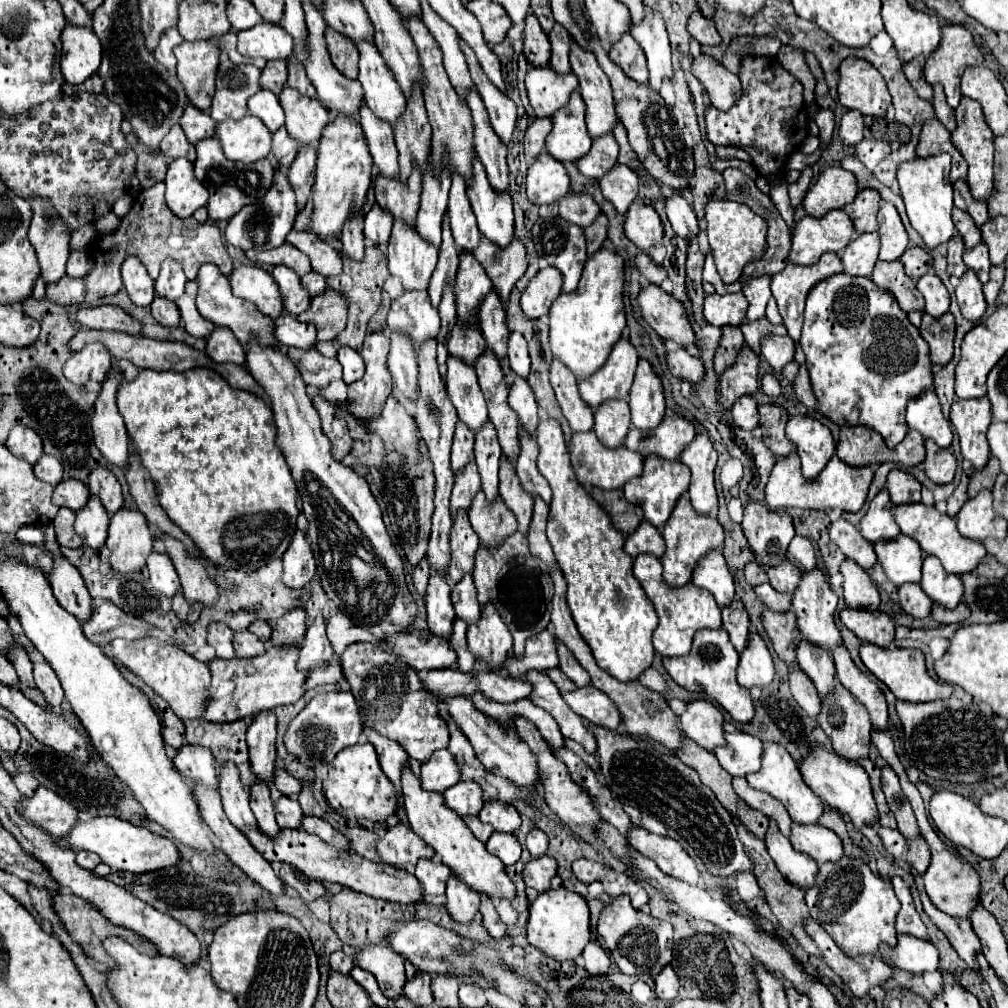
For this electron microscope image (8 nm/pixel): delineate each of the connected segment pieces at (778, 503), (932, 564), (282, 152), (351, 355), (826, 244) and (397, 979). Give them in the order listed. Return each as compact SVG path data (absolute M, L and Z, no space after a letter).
M796 454L786 456L786 458L778 458L772 472L770 472L766 490L764 490L766 506L770 506L772 510L778 510L778 508L802 508L802 510L840 508L844 512L858 512L866 500L872 476L874 476L874 472L870 466L852 468L852 466L844 464L838 456L832 456L832 460L818 474L818 478L806 480L800 474L800 460Z
M926 556L924 560L920 586L936 604L942 604L944 608L956 608L964 592L960 576L948 574L934 556Z
M282 126L274 136L272 136L272 156L276 158L276 162L282 166L282 168L288 168L294 160L298 152L298 144L296 140L292 140L286 132L286 128Z
M342 346L338 350L338 362L344 368L344 382L346 384L352 384L354 380L362 378L362 374L364 374L364 360L362 360L362 356L356 350L352 350L348 346Z
M830 210L822 218L804 216L794 224L788 262L810 266L824 252L842 250L854 236L854 226L844 210Z
M368 944L354 956L356 966L366 968L378 980L378 986L386 998L398 998L406 984L404 958L396 954L390 946Z

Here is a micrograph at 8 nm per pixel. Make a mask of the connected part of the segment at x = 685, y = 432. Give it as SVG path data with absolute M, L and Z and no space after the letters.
M674 414L672 418L666 416L654 432L648 432L644 436L640 430L630 428L626 436L626 448L642 454L644 458L656 454L662 460L674 462L680 458L684 448L694 440L694 436L696 436L694 426L682 416Z

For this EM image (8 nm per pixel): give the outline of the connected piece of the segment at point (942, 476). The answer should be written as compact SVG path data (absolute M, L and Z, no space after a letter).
M926 440L924 472L934 484L950 484L956 472L956 458L950 448L938 448L932 440Z

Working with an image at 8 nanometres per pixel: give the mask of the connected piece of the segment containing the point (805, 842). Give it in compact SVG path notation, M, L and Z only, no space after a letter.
M794 824L790 842L794 850L808 854L818 864L838 862L844 856L842 840L832 830L818 824Z

